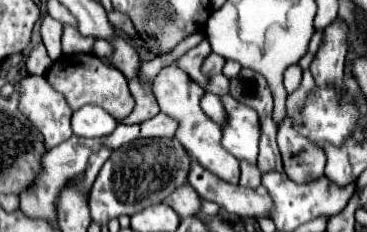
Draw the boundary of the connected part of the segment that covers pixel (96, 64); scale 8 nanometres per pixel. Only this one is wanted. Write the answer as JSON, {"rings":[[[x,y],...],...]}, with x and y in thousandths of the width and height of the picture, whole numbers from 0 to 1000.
{"rings":[[[172,233],[123,319],[128,353],[177,414],[193,474],[210,474],[232,448],[264,448],[281,474],[292,474],[313,517],[335,517],[362,474],[368,440],[346,379],[341,328],[319,293],[292,284],[275,250],[253,233],[199,233],[199,241]]]}

